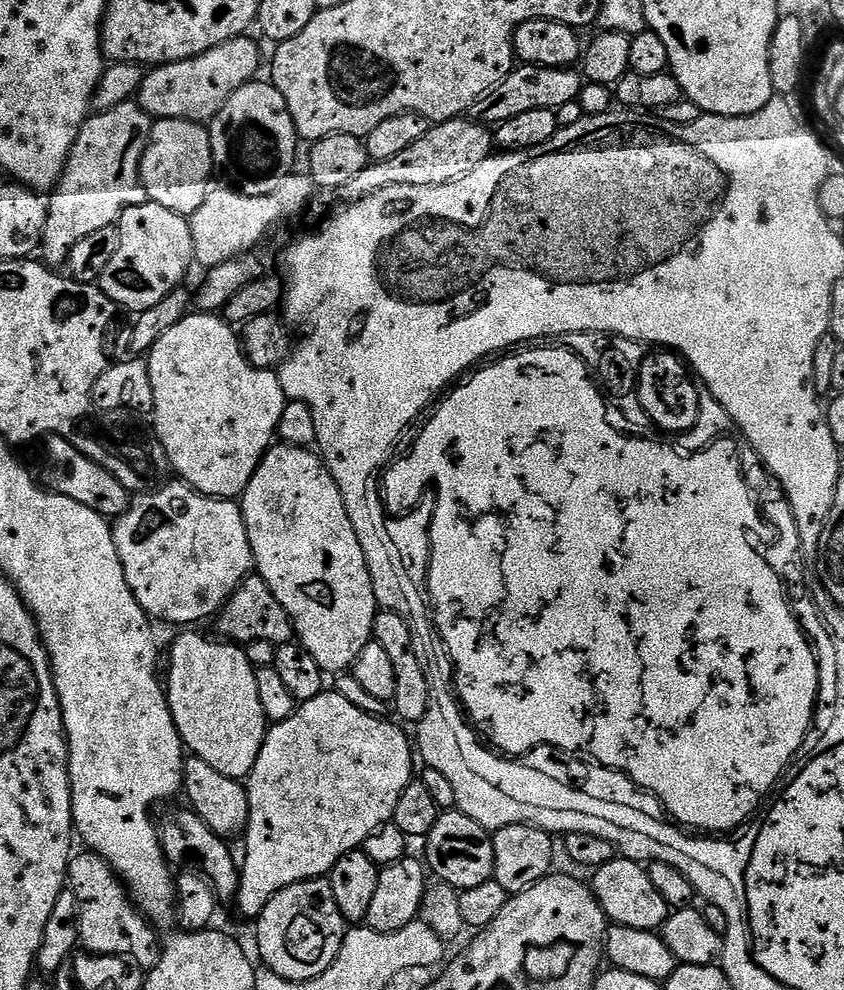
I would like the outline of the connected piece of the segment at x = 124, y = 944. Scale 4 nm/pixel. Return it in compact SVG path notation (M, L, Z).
M80 850L69 859L66 888L76 895L79 947L85 953L93 956L122 956L140 970L151 970L159 962L162 944L159 939L156 941L157 929L137 909L122 887L117 873L98 853Z

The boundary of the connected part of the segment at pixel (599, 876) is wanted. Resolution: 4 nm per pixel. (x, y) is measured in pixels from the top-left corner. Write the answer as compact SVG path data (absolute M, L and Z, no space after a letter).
M617 858L606 862L606 866L595 869L591 873L590 887L596 895L596 901L602 906L605 916L613 925L621 924L627 928L638 930L663 929L670 915L666 898L658 894L654 882L650 882L648 869L643 863L634 860Z

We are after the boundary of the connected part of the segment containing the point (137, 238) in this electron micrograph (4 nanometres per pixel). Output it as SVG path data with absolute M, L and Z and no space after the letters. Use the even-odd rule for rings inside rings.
M145 202L125 208L118 221L120 237L118 251L110 266L101 274L98 287L121 309L129 308L132 314L139 314L158 306L166 294L185 283L188 267L193 267L192 226L185 217Z

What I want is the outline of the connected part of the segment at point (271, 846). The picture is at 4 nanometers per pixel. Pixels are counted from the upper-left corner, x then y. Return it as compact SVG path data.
M325 690L303 701L293 716L269 727L258 762L254 762L252 773L246 778L248 827L242 836L244 860L242 856L240 889L234 907L248 922L255 921L270 898L286 886L327 877L338 858L357 851L373 830L391 821L402 790L414 779L414 744L403 730L391 719L358 710L335 690Z

